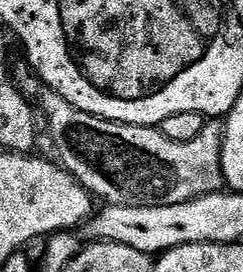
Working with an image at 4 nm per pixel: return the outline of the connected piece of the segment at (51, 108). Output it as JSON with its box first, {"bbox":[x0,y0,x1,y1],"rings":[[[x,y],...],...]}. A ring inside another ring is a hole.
{"bbox":[16,71,226,207],"rings":[[[25,71],[22,77],[16,78],[17,87],[30,99],[36,99],[41,93],[41,109],[49,116],[49,133],[53,136],[53,145],[57,148],[56,160],[69,174],[80,181],[94,198],[110,205],[130,205],[131,207],[159,207],[187,203],[196,197],[208,193],[219,193],[226,188],[223,175],[221,152],[225,142],[225,126],[220,120],[206,120],[203,131],[191,143],[175,143],[167,139],[160,128],[148,125],[124,125],[118,121],[108,121],[102,117],[93,117],[90,113],[79,111],[75,106],[66,103],[52,89],[43,88],[40,80],[32,72]]]}

